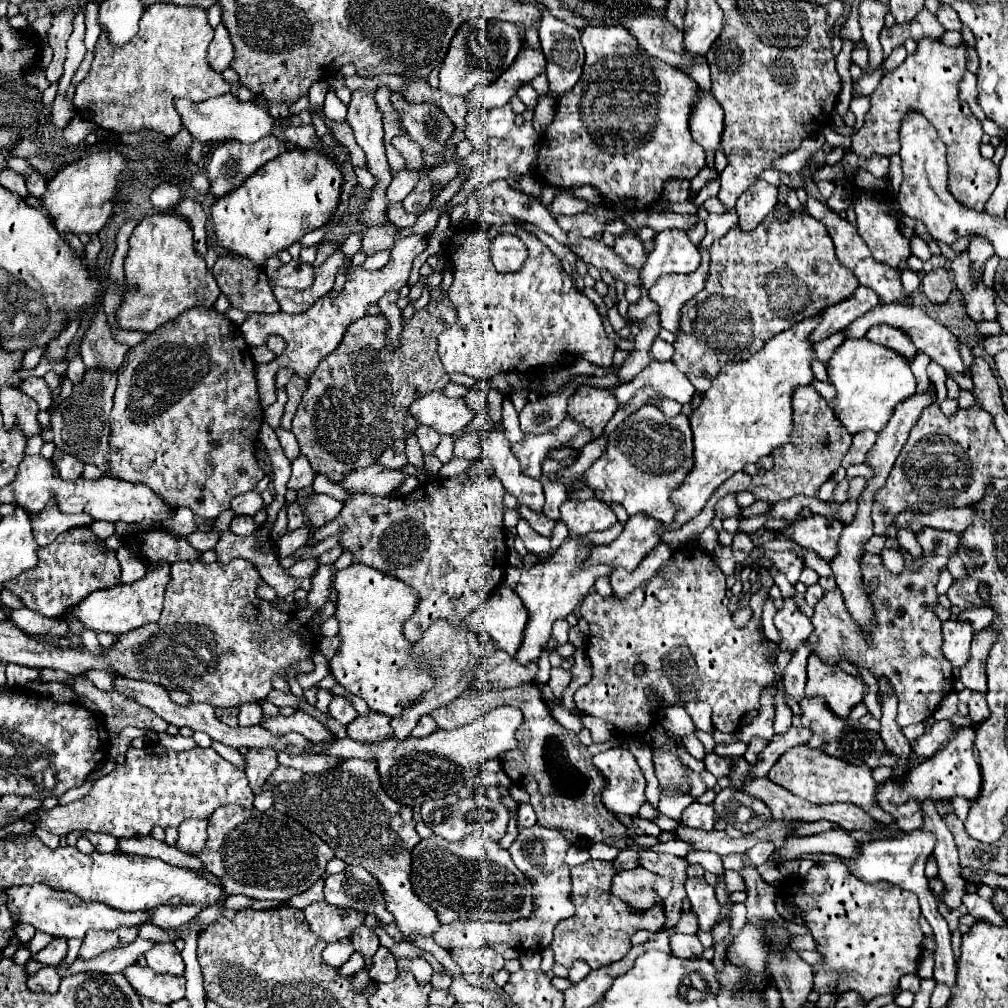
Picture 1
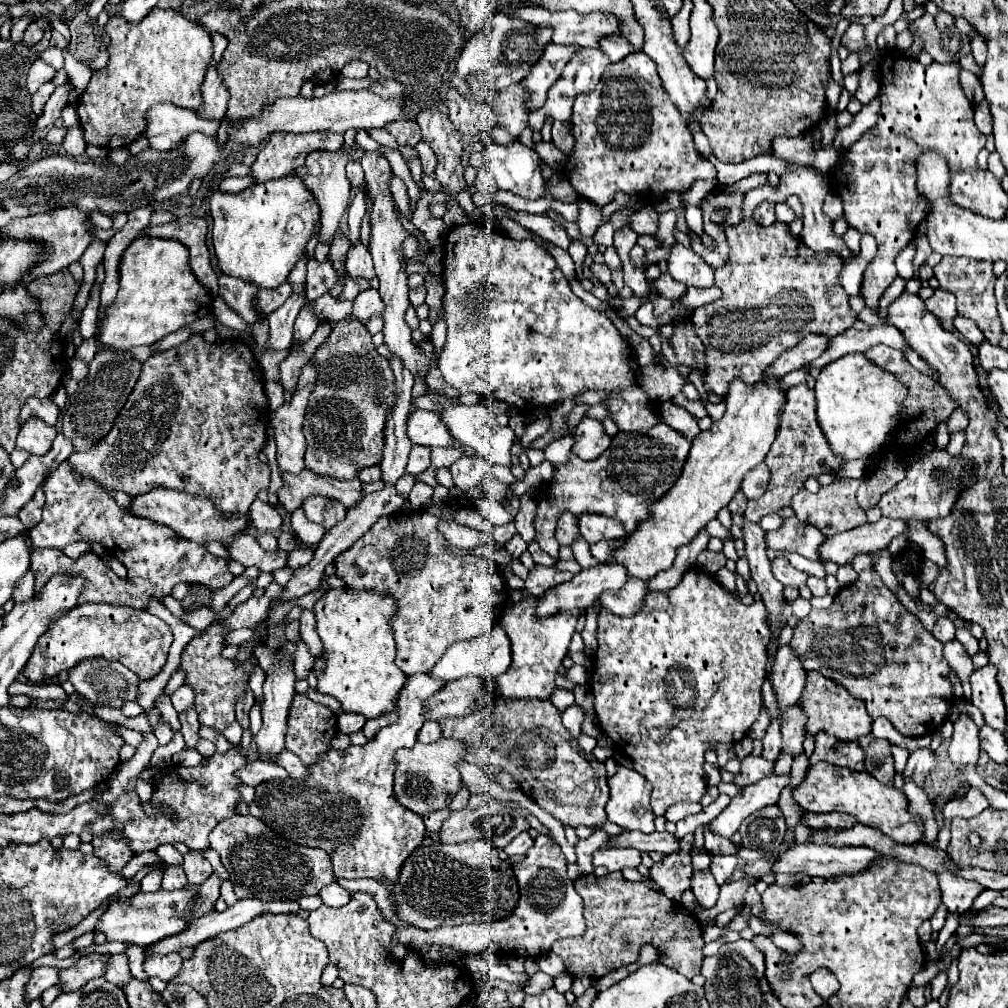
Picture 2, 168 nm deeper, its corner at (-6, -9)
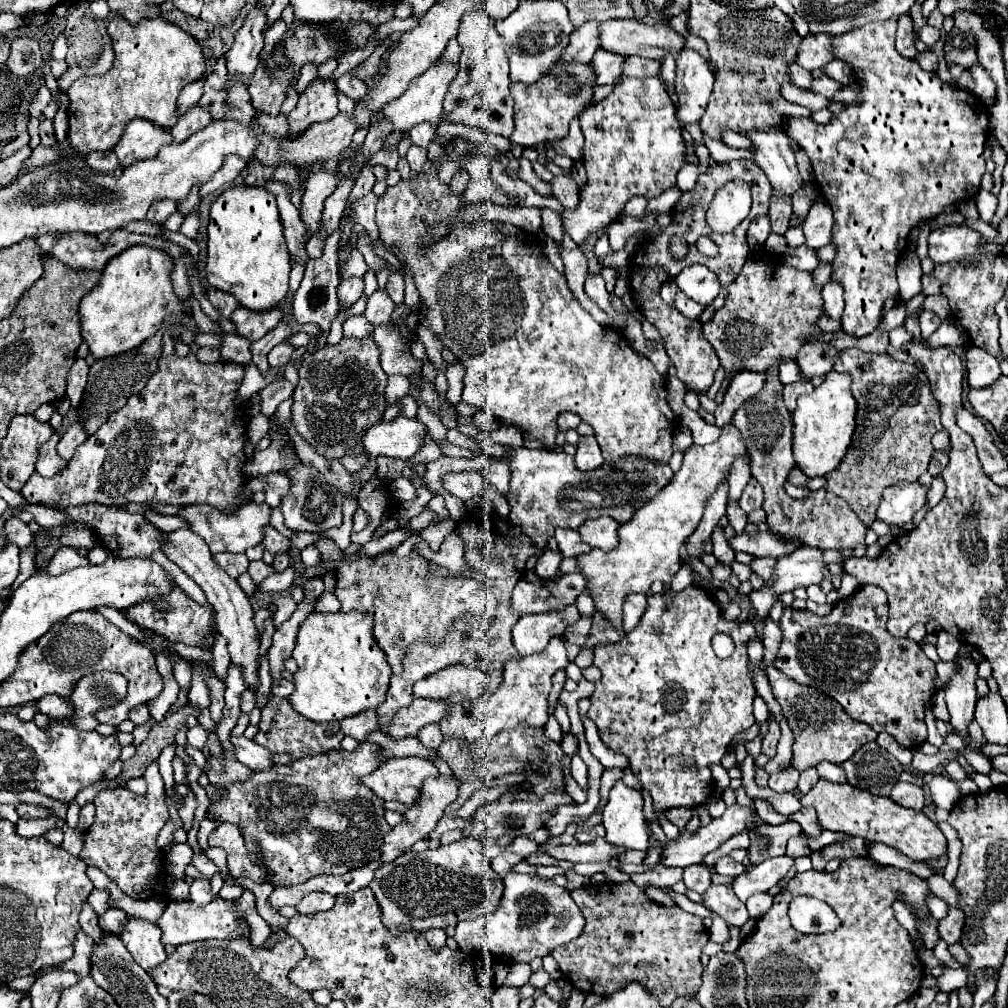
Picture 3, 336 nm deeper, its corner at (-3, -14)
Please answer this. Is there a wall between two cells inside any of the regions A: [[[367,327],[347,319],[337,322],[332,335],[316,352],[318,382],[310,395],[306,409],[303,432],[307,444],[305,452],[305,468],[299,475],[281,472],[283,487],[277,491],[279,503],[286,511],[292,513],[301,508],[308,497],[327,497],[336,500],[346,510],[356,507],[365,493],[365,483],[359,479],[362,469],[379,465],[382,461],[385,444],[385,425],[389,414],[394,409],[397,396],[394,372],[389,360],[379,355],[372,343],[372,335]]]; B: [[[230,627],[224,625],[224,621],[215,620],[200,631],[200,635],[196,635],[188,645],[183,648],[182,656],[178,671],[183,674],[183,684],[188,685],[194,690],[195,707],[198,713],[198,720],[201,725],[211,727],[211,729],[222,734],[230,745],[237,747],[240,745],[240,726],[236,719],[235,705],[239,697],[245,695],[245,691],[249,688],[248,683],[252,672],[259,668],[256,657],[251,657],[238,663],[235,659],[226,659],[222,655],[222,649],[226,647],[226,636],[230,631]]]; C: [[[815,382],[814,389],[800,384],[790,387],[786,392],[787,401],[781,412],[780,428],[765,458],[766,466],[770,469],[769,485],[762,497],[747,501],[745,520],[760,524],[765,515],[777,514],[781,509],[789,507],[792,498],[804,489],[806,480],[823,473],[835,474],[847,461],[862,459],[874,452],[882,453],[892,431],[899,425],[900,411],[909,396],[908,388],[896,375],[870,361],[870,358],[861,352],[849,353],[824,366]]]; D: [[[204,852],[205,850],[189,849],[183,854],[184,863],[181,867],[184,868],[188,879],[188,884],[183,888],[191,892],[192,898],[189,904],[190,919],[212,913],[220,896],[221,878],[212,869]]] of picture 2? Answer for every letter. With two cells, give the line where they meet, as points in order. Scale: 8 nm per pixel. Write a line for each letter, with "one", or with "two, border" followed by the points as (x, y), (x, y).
A: two, border (304, 468), (309, 468), (313, 472), (324, 476), (334, 476), (341, 479), (358, 478)
B: one
C: two, border (813, 389), (817, 423), (830, 449), (845, 461)
D: two, border (215, 872), (204, 882), (188, 884)

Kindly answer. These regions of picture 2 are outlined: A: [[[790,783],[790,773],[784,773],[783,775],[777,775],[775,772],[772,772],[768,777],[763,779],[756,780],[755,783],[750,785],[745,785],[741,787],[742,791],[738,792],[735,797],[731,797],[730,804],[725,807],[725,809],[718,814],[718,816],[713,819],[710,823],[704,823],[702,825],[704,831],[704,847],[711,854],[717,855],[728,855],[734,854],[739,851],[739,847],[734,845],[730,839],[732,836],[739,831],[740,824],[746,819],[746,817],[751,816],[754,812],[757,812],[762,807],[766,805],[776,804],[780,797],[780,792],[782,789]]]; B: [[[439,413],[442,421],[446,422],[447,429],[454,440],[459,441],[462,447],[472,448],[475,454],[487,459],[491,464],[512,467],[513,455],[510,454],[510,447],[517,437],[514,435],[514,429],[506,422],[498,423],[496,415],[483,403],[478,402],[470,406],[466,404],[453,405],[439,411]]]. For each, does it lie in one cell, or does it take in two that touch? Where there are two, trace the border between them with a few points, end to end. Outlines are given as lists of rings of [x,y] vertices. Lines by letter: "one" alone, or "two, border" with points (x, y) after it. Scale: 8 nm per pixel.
A: two, border (710, 823), (710, 827), (715, 832), (729, 839)
B: one

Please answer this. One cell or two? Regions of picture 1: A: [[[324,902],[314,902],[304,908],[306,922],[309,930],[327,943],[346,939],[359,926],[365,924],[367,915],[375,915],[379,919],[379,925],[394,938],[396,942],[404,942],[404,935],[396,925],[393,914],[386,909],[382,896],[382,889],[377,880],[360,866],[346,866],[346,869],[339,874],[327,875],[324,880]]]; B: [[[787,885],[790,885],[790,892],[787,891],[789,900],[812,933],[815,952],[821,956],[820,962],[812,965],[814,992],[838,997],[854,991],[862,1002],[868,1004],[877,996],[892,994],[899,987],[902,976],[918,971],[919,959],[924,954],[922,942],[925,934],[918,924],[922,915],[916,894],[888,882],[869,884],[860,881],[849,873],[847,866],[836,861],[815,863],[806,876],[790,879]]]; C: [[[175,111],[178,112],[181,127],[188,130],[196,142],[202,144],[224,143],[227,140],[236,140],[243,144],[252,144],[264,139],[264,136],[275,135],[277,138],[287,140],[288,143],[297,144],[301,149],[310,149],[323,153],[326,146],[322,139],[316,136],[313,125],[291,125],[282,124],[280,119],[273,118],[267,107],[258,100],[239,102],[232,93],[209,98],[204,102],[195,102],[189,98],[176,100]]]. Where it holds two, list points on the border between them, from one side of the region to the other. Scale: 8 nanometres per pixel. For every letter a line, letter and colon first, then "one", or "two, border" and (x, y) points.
A: two, border (325, 901), (334, 905), (352, 907), (366, 915)
B: one
C: one

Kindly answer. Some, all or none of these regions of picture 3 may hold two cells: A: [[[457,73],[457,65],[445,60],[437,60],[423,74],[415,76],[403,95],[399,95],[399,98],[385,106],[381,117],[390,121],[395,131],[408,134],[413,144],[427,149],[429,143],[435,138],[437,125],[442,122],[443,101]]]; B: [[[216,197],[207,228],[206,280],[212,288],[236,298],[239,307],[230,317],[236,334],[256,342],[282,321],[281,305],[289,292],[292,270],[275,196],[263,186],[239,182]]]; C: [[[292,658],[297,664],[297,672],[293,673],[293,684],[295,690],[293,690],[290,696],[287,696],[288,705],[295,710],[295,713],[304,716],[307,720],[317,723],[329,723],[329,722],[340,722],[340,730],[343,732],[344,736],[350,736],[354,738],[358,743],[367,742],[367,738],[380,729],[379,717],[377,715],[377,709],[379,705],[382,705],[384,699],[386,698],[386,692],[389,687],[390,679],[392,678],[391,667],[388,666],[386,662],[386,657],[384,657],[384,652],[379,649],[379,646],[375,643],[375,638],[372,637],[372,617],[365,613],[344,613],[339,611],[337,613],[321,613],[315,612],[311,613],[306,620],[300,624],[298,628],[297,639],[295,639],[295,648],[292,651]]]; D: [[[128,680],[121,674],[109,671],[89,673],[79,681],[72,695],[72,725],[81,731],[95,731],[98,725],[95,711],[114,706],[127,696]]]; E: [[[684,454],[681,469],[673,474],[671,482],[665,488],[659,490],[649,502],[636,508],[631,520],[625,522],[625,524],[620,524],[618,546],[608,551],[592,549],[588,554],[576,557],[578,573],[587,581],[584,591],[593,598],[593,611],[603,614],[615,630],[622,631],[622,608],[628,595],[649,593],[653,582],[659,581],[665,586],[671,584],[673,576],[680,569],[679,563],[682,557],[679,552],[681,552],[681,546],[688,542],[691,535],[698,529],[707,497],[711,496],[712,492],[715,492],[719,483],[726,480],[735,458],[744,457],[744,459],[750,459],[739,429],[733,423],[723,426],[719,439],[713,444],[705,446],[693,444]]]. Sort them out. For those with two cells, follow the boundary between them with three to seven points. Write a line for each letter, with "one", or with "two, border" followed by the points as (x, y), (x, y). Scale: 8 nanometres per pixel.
A: two, border (436, 125), (430, 121), (422, 121), (413, 126), (408, 133)
B: two, border (239, 306), (256, 312), (280, 306)
C: two, border (376, 709), (365, 709), (344, 717), (339, 721)
D: one
E: one

